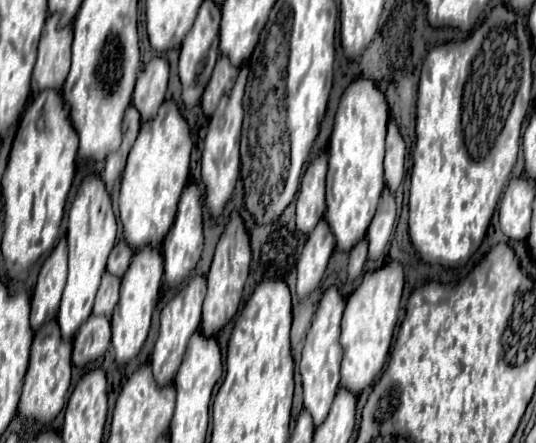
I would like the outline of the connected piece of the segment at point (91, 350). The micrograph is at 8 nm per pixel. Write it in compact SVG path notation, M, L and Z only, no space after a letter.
M90 315L74 337L74 365L86 365L98 359L110 345L110 319L106 315Z

